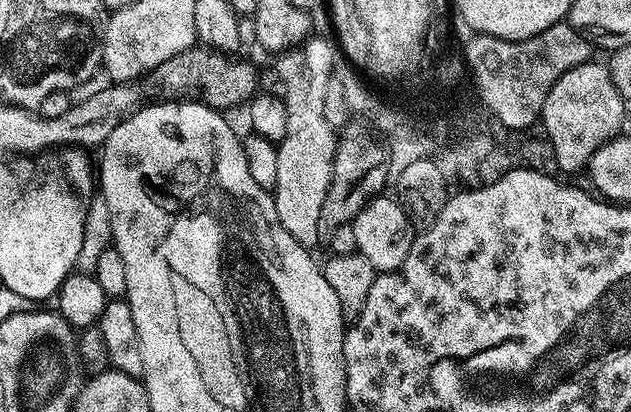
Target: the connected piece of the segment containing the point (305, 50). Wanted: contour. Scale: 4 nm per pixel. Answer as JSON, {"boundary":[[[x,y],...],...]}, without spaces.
{"boundary":[[[315,35],[303,42],[302,45],[282,54],[278,58],[277,68],[283,83],[285,93],[282,95],[285,103],[285,111],[289,119],[289,127],[285,131],[285,139],[278,142],[277,148],[277,183],[273,190],[275,206],[277,207],[277,219],[281,219],[281,227],[297,239],[306,249],[314,250],[315,244],[321,241],[319,235],[319,220],[321,219],[321,203],[325,203],[325,195],[329,191],[331,172],[335,163],[335,143],[337,130],[331,126],[329,119],[325,119],[325,87],[329,79],[336,72],[335,55],[337,49],[328,38],[323,35]]]}

